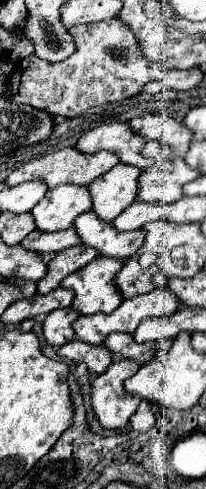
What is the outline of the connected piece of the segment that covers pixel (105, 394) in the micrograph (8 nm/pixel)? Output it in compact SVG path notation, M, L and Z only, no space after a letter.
M117 360L93 382L93 410L105 428L125 428L135 414L141 398L125 392L123 382L137 370L133 360Z

